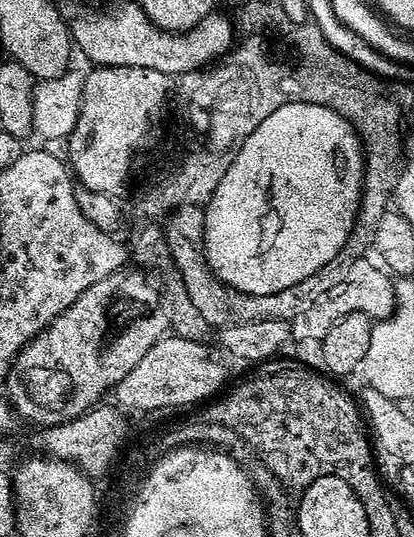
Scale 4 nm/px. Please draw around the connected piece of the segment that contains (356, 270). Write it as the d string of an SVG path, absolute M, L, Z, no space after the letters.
M368 258L351 263L350 270L344 275L343 281L330 290L325 290L302 314L291 321L293 341L312 340L318 342L326 338L326 330L338 322L338 318L346 318L351 312L366 314L375 322L385 320L396 308L396 289L391 275L379 263L371 264Z

